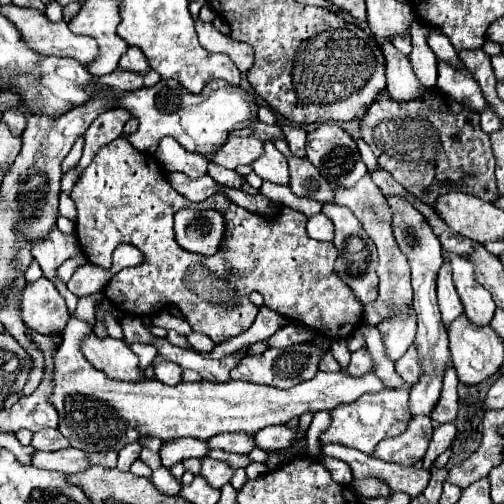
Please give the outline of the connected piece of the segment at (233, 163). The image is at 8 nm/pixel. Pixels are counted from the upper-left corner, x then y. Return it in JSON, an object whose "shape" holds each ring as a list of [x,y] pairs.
{"shape":[[[230,137],[226,145],[220,147],[220,153],[208,159],[216,165],[236,169],[238,165],[250,165],[250,161],[258,159],[258,155],[262,153],[264,153],[264,145],[256,137]]]}

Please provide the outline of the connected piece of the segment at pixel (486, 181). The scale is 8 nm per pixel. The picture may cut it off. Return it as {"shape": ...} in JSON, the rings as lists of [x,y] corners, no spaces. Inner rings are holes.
{"shape":[[[428,89],[424,97],[416,97],[416,101],[390,101],[388,95],[374,101],[364,117],[360,119],[360,137],[374,151],[380,167],[388,171],[402,187],[406,187],[414,197],[434,207],[436,197],[448,191],[460,191],[468,195],[476,195],[482,201],[496,201],[500,197],[496,189],[494,177],[494,153],[490,145],[490,135],[480,129],[480,113],[472,109],[464,109],[452,97],[434,95],[440,89]]]}

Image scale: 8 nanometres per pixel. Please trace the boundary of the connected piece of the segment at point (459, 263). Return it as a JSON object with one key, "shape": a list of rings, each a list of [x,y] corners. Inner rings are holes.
{"shape":[[[454,253],[446,255],[446,261],[452,265],[454,285],[462,299],[464,313],[474,325],[488,325],[494,317],[496,305],[492,301],[492,295],[474,279],[472,263],[466,257],[458,257]]]}

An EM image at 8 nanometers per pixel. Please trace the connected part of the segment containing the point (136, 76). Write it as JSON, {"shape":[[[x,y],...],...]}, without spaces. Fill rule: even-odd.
{"shape":[[[116,69],[108,75],[102,75],[98,77],[98,81],[102,85],[108,85],[108,87],[114,87],[118,91],[136,91],[140,87],[152,87],[156,85],[160,79],[160,75],[152,69],[148,75],[142,75],[142,73],[128,73],[124,69]]]}

